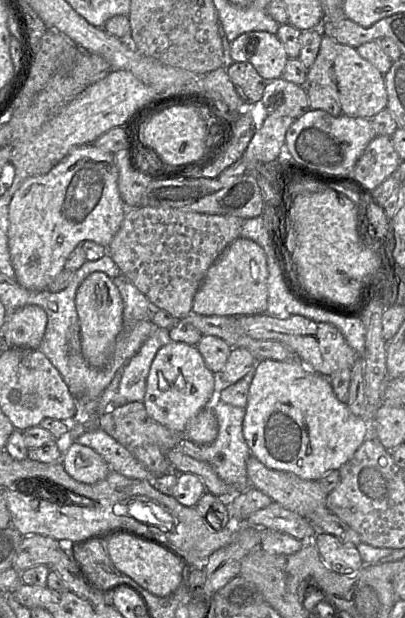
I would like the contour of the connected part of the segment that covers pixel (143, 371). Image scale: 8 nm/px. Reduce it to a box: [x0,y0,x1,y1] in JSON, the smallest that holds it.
[106,333,168,411]

